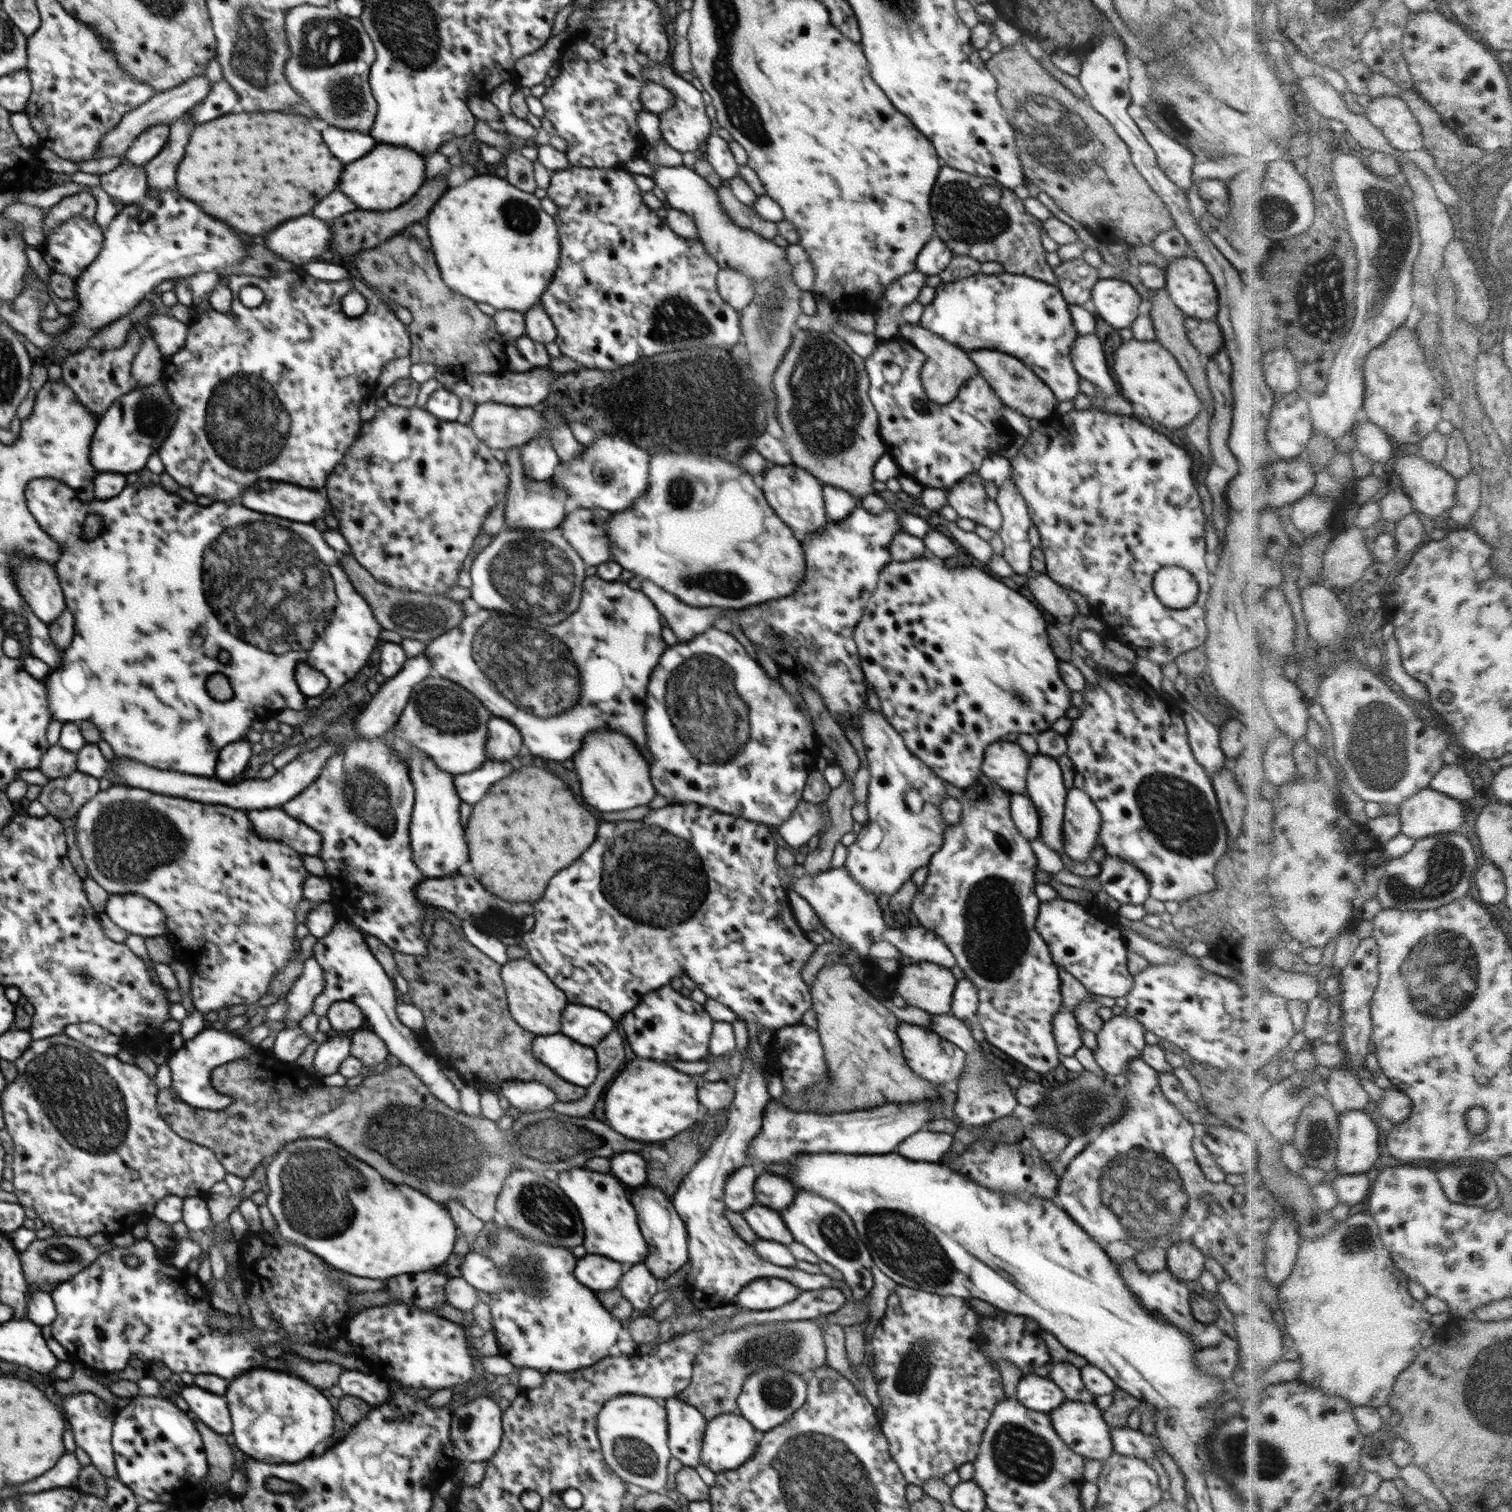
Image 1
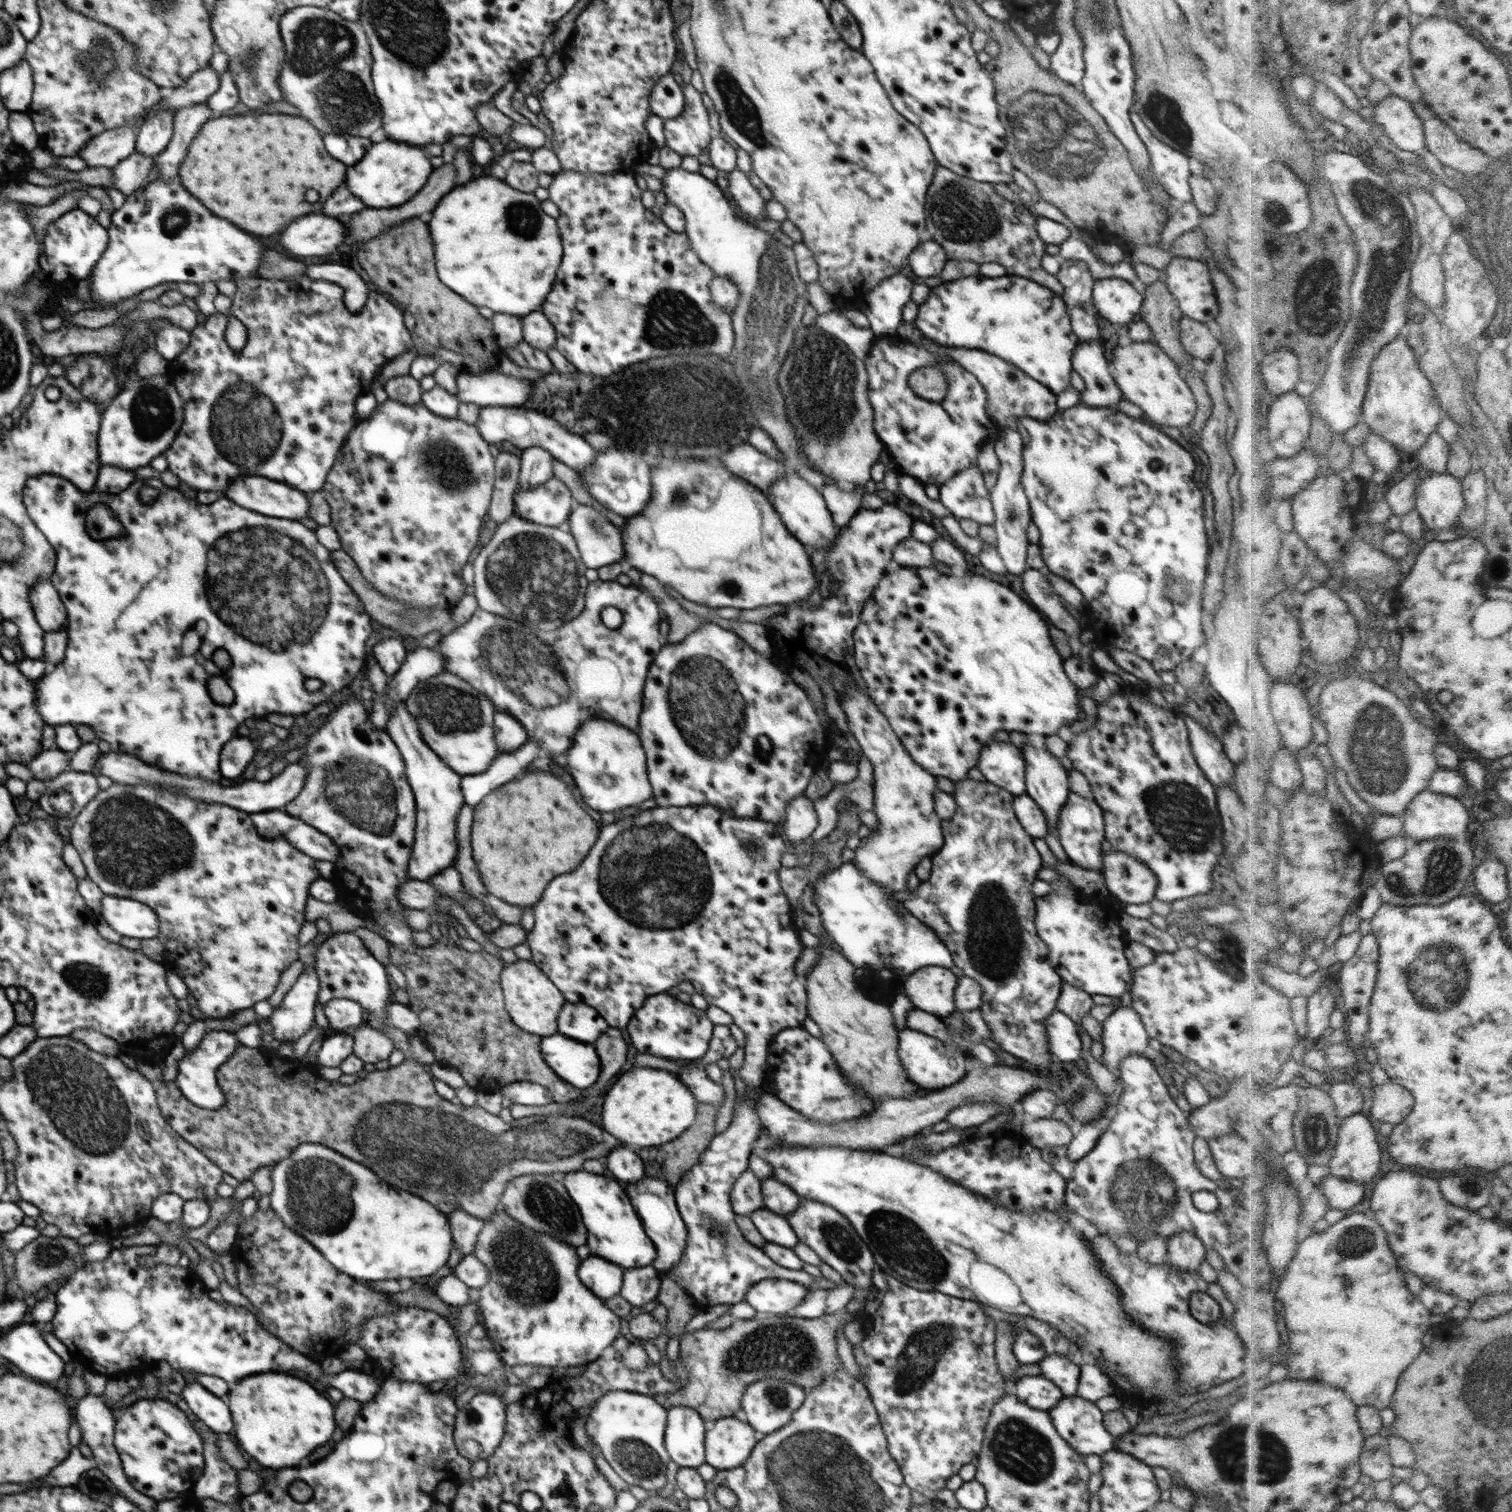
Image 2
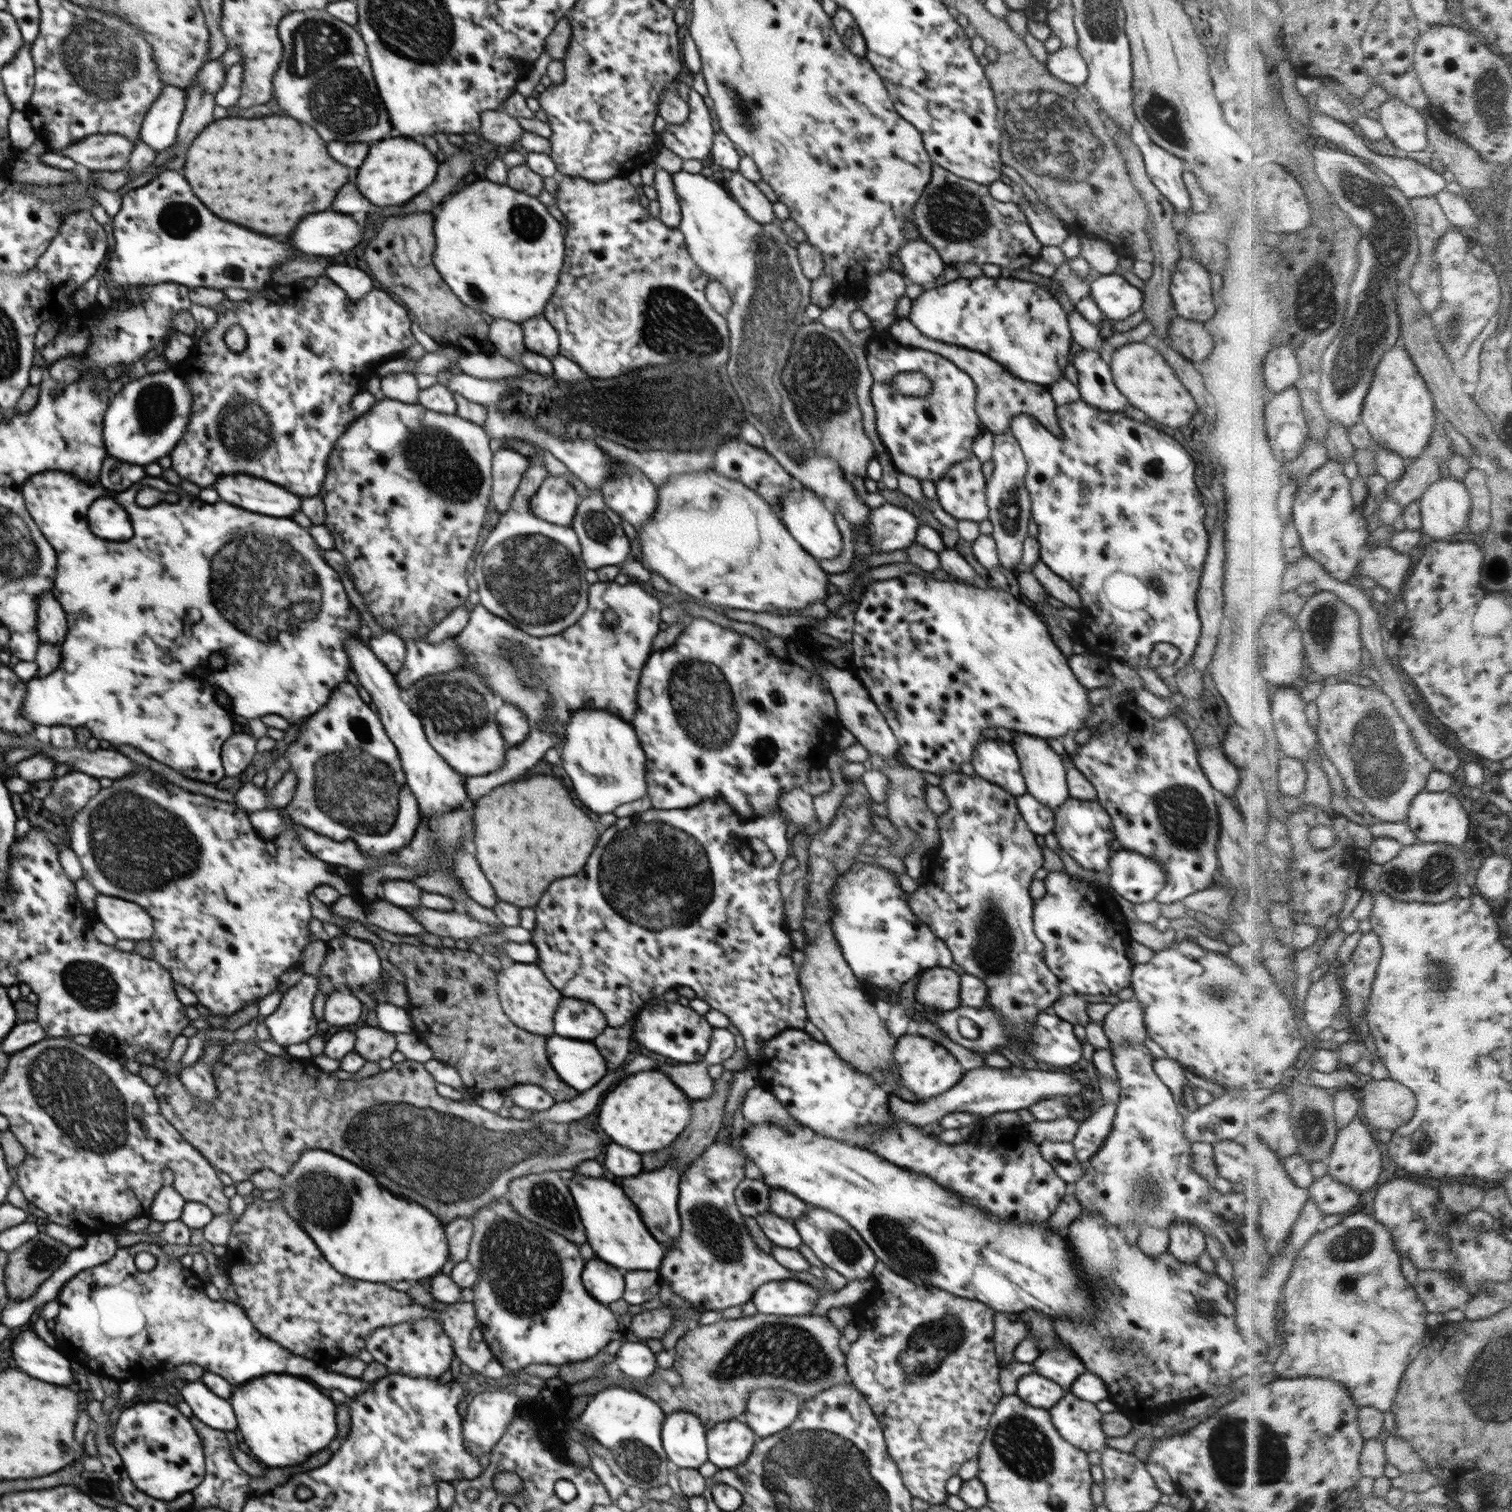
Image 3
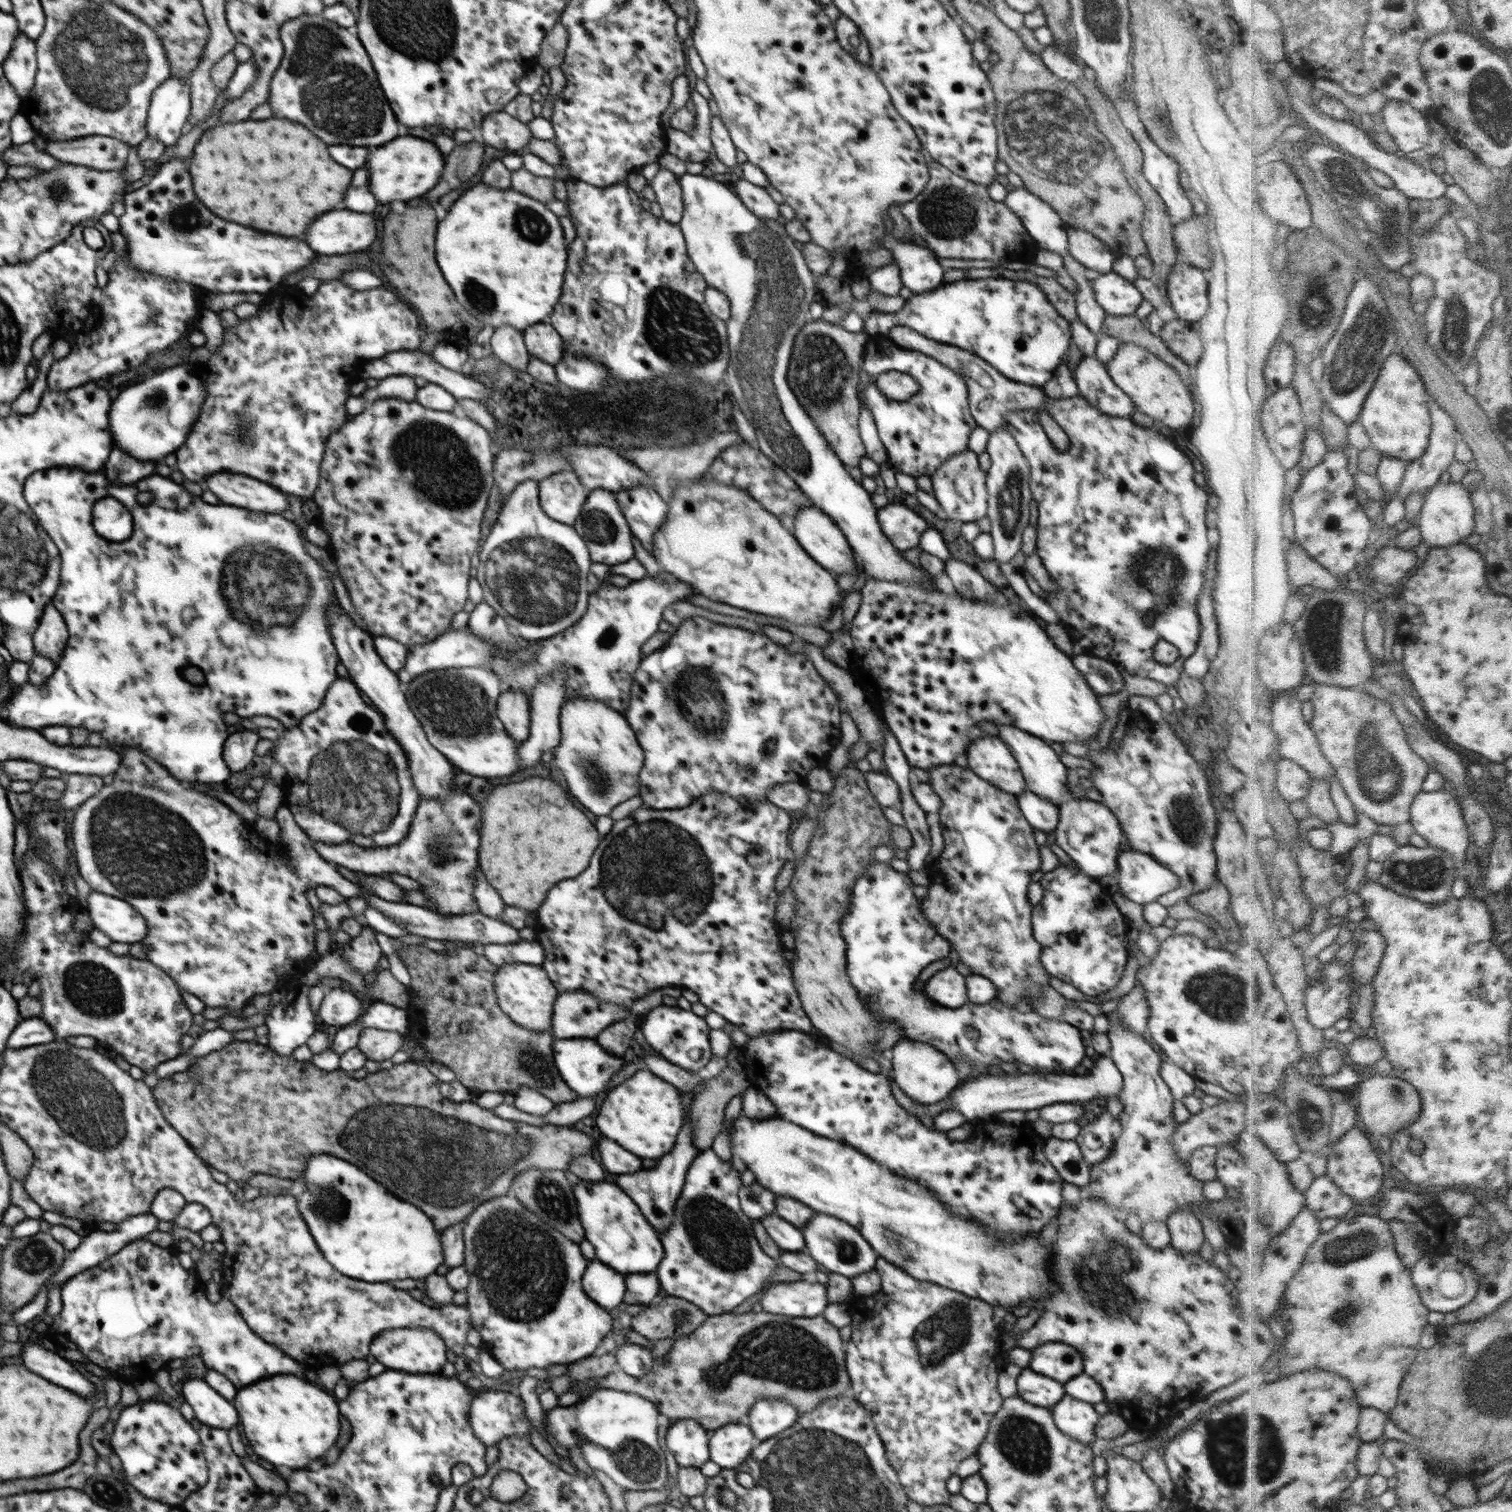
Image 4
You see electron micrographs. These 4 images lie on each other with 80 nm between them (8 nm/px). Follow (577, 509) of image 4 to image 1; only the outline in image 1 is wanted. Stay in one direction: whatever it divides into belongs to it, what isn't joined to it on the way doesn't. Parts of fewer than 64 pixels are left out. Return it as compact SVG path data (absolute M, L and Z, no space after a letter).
M510 447L506 450L506 466L508 467L509 477L509 491L507 492L506 509L504 510L504 518L506 518L506 529L510 528L510 531L517 530L538 530L540 532L546 532L546 530L554 530L560 528L560 524L564 521L566 509L564 506L567 504L569 496L567 492L556 485L550 485L550 483L537 480L532 480L525 475L523 471L523 464L521 459L521 447Z

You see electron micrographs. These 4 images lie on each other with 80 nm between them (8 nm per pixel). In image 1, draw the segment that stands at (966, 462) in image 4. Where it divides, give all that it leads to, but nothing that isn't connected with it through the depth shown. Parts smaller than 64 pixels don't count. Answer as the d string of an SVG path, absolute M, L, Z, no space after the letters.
M978 471L958 479L958 482L946 489L948 504L960 518L972 520L992 533L999 533L1002 528L1002 513L996 502L986 495L982 481Z

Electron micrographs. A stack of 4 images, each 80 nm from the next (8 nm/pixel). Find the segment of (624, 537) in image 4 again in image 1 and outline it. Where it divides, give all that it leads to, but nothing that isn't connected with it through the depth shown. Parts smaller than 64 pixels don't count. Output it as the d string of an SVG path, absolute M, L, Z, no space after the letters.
M579 508L565 516L560 534L580 555L586 566L600 566L612 561L610 540L604 534L602 518L591 510Z

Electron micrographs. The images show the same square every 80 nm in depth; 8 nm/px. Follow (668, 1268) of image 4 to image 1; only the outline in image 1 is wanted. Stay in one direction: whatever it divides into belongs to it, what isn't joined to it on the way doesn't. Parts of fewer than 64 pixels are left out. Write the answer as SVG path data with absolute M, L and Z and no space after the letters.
M750 1044L740 1052L742 1072L733 1082L736 1093L728 1106L728 1122L724 1130L716 1136L716 1140L711 1143L709 1149L682 1179L672 1198L674 1208L684 1222L688 1233L688 1263L691 1269L684 1282L696 1290L698 1301L693 1303L701 1311L716 1308L722 1304L735 1304L742 1287L757 1278L781 1278L792 1282L802 1291L828 1288L836 1281L825 1274L810 1274L796 1267L775 1266L762 1260L755 1248L738 1236L726 1218L726 1181L737 1168L745 1165L750 1143L760 1132L764 1107L772 1099L767 1087L770 1066L768 1062L760 1062L758 1065L756 1061L752 1061L748 1048Z

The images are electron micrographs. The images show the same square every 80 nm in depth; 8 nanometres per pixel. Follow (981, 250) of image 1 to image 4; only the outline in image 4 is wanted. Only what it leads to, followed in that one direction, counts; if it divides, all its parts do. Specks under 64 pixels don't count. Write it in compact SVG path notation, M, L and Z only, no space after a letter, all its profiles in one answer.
M938 162L928 163L929 181L913 201L904 203L901 212L909 220L911 230L923 238L931 251L939 258L962 260L992 260L994 262L1033 263L1040 249L1024 228L1022 221L1003 202L990 199L988 187L956 176Z

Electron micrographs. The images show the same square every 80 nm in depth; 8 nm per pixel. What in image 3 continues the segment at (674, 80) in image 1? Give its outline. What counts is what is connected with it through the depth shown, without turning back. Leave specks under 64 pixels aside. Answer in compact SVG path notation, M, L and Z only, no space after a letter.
M694 89L689 93L686 101L690 109L688 120L682 124L668 123L660 134L660 142L683 160L703 161L713 147L712 110Z

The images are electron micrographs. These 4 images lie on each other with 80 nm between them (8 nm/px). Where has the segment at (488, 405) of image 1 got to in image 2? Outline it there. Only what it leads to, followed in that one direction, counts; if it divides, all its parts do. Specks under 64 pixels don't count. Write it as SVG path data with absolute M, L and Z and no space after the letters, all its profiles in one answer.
M482 407L479 419L475 424L482 438L490 444L504 447L513 444L520 449L528 449L532 446L547 450L555 460L559 460L570 466L577 473L585 472L593 465L597 450L581 435L568 432L559 422L540 412L523 407Z

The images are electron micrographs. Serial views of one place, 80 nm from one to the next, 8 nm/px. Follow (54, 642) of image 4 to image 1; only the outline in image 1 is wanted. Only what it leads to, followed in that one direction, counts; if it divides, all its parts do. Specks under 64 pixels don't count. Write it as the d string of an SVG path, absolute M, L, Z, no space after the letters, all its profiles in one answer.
M13 550L13 559L7 566L14 574L14 582L17 584L19 593L42 622L50 624L65 611L65 596L60 586L60 579L56 575L56 566L31 558L29 554L19 554L17 550Z

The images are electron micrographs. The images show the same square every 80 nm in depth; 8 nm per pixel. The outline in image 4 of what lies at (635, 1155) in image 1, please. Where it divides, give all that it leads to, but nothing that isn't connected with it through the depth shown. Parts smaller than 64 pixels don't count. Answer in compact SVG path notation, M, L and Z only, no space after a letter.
M606 1138L597 1139L597 1151L600 1153L602 1166L612 1174L628 1174L642 1170L642 1160L634 1154L628 1154L622 1146Z

